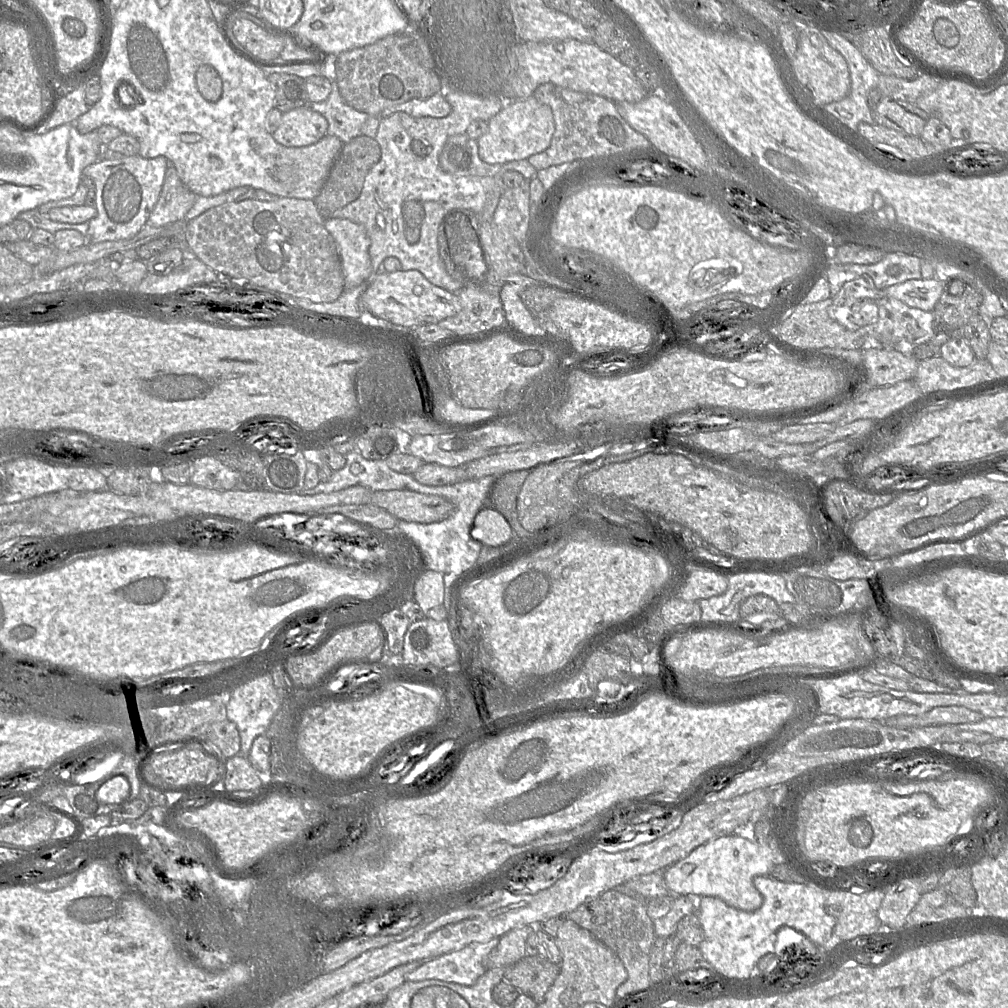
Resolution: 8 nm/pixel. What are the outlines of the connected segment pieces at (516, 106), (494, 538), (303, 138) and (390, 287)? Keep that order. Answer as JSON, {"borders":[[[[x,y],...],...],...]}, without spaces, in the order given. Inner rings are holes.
{"borders":[[[[533,95],[526,99],[506,101],[505,106],[488,121],[487,131],[477,140],[478,154],[488,164],[505,164],[528,159],[546,150],[555,131],[552,110]]],[[[484,507],[475,516],[471,537],[487,546],[501,546],[512,538],[512,528],[506,516],[494,507]]],[[[302,106],[283,113],[278,128],[272,134],[279,144],[286,147],[309,146],[327,134],[328,121],[309,106]]],[[[383,268],[379,273],[371,272],[368,287],[361,295],[361,306],[374,317],[404,327],[437,324],[461,310],[456,294],[433,285],[418,270],[386,272]]]]}

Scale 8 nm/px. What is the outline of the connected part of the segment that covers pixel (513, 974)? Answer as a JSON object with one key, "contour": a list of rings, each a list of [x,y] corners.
{"contour":[[[540,955],[525,956],[506,967],[502,981],[517,988],[520,993],[541,1003],[559,974],[556,965]]]}

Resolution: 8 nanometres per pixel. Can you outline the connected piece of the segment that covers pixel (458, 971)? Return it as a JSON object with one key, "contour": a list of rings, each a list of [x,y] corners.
{"contour":[[[499,938],[471,943],[464,948],[435,957],[407,974],[407,981],[440,980],[471,986],[486,972],[486,956]]]}

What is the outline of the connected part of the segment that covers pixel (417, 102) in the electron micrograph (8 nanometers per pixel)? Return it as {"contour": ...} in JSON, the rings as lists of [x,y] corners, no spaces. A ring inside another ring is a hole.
{"contour":[[[436,93],[427,99],[412,99],[387,108],[378,117],[387,117],[396,112],[405,112],[413,117],[443,118],[450,114],[451,105],[441,93]]]}

